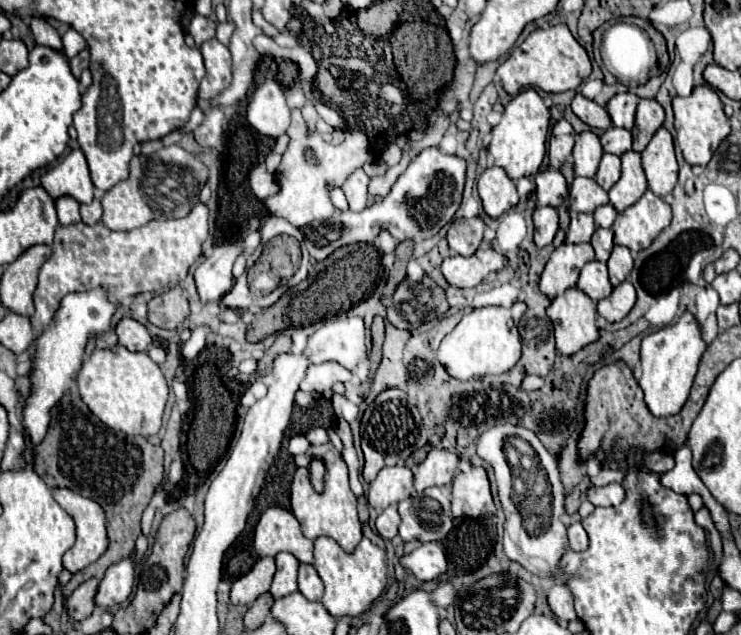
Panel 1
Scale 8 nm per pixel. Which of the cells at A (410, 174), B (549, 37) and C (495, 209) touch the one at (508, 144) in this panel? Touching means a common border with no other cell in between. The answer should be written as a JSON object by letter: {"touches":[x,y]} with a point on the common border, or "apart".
{"A":"apart","B":{"touches":[527,88]},"C":{"touches":[504,170]}}

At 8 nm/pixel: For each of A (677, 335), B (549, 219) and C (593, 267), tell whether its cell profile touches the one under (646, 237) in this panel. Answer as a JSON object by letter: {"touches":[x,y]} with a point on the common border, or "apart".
{"A":"apart","B":"apart","C":"apart"}

